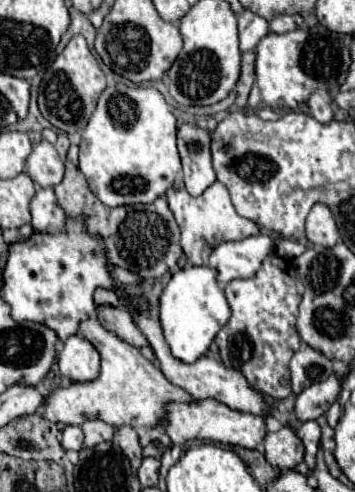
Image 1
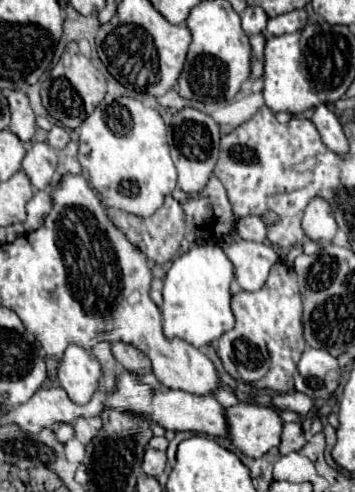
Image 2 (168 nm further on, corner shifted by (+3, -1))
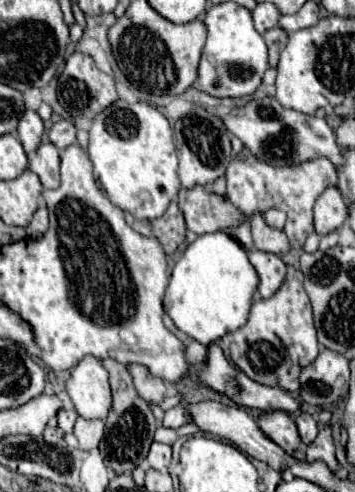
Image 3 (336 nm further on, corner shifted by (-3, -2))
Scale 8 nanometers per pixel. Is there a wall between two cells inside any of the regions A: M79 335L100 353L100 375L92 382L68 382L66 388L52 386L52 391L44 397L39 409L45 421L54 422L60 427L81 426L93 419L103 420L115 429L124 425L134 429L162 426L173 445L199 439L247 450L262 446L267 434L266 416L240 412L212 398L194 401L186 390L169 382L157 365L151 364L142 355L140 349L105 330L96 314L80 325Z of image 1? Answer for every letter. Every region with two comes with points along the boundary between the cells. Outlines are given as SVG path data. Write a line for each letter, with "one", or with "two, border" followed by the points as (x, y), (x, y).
A: two, border (194, 401), (189, 403), (171, 403), (166, 408), (161, 425)

